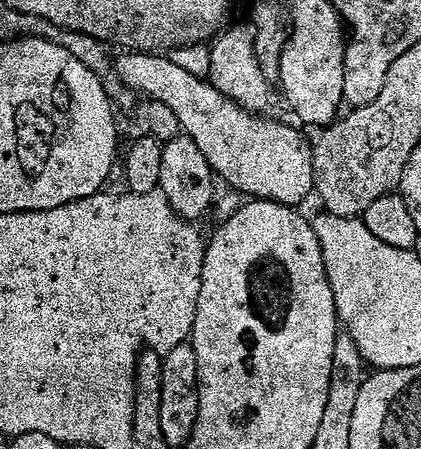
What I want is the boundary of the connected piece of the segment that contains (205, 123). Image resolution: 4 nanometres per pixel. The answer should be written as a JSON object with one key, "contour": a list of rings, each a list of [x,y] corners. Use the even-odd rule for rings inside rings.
{"contour":[[[124,53],[120,60],[114,63],[115,74],[125,88],[136,92],[137,96],[149,95],[149,100],[166,105],[172,109],[180,122],[180,131],[189,135],[202,149],[206,161],[212,166],[213,172],[229,183],[233,192],[239,192],[244,197],[284,197],[288,191],[288,127],[284,123],[270,121],[252,114],[244,106],[228,99],[211,85],[208,79],[199,79],[179,65],[174,65],[168,57],[160,53]]]}

